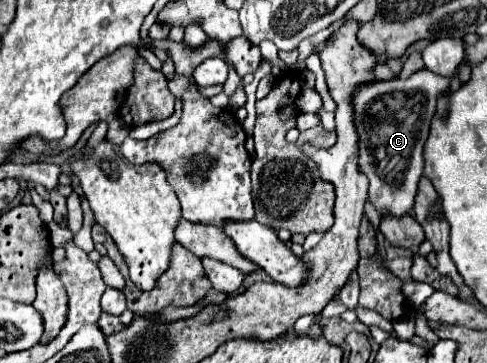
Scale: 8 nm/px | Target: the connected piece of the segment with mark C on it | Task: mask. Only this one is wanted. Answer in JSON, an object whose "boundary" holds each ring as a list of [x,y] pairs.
{"boundary":[[[420,70],[408,80],[372,82],[354,94],[356,128],[360,136],[360,170],[370,178],[370,202],[382,212],[404,216],[412,212],[418,180],[424,170],[424,142],[436,116],[436,100],[450,92],[450,78]]]}

